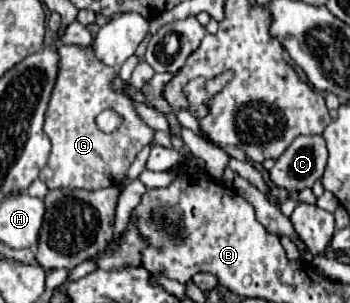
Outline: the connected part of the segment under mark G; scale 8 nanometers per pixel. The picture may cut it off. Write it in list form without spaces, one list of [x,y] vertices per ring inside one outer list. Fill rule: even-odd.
[[[58,45],[58,57],[58,79],[54,83],[44,123],[44,133],[52,141],[52,151],[46,167],[40,171],[40,179],[48,189],[66,187],[92,191],[118,185],[142,147],[154,139],[154,129],[138,119],[134,103],[126,93],[110,87],[110,79],[118,75],[118,69],[106,67],[98,61],[90,47]],[[104,109],[114,109],[122,117],[120,129],[110,135],[102,133],[94,121]]]

